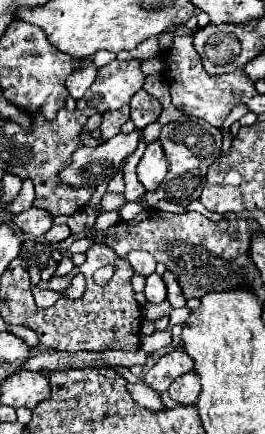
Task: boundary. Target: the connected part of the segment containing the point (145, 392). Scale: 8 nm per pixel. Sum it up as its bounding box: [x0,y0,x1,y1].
[127,384,165,410]

